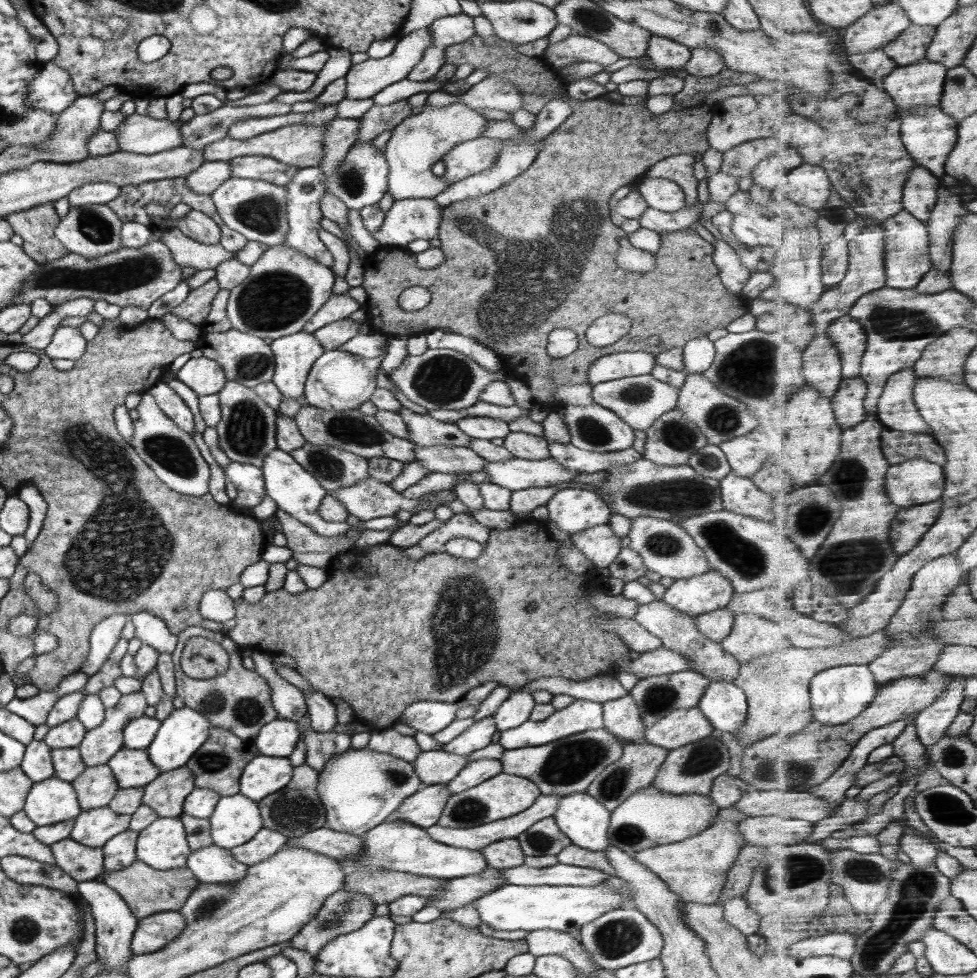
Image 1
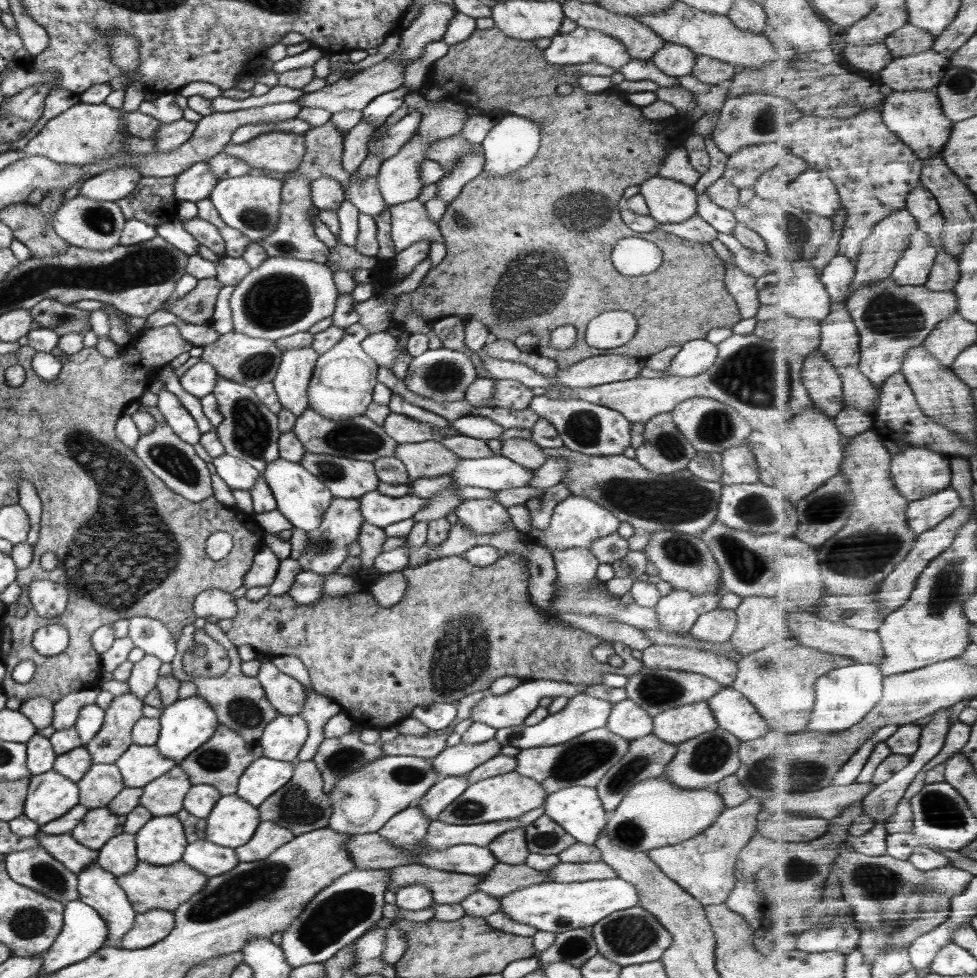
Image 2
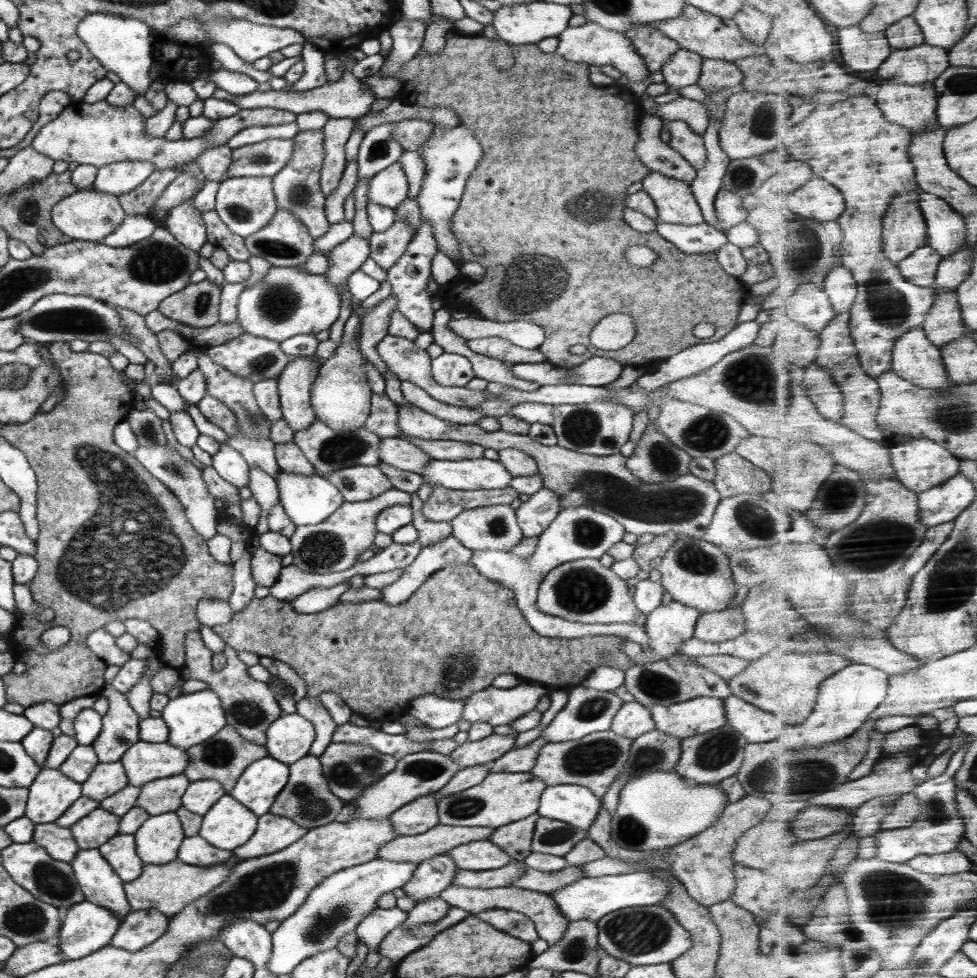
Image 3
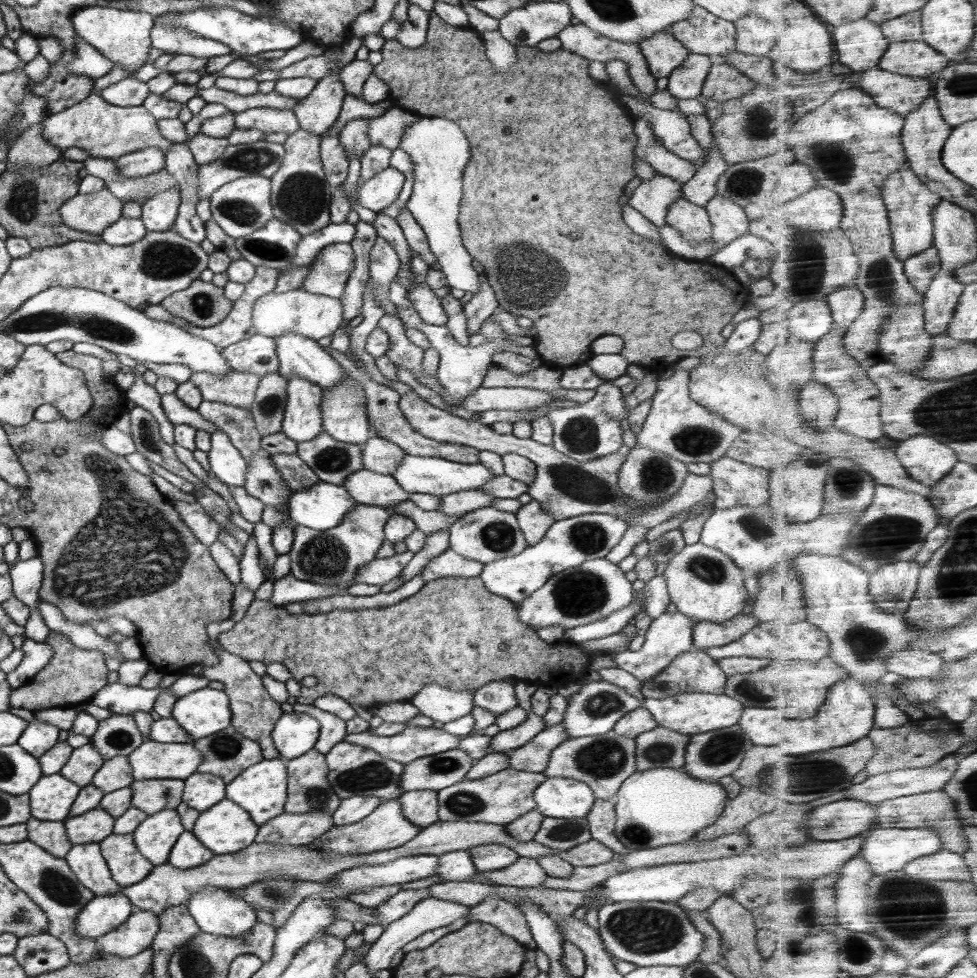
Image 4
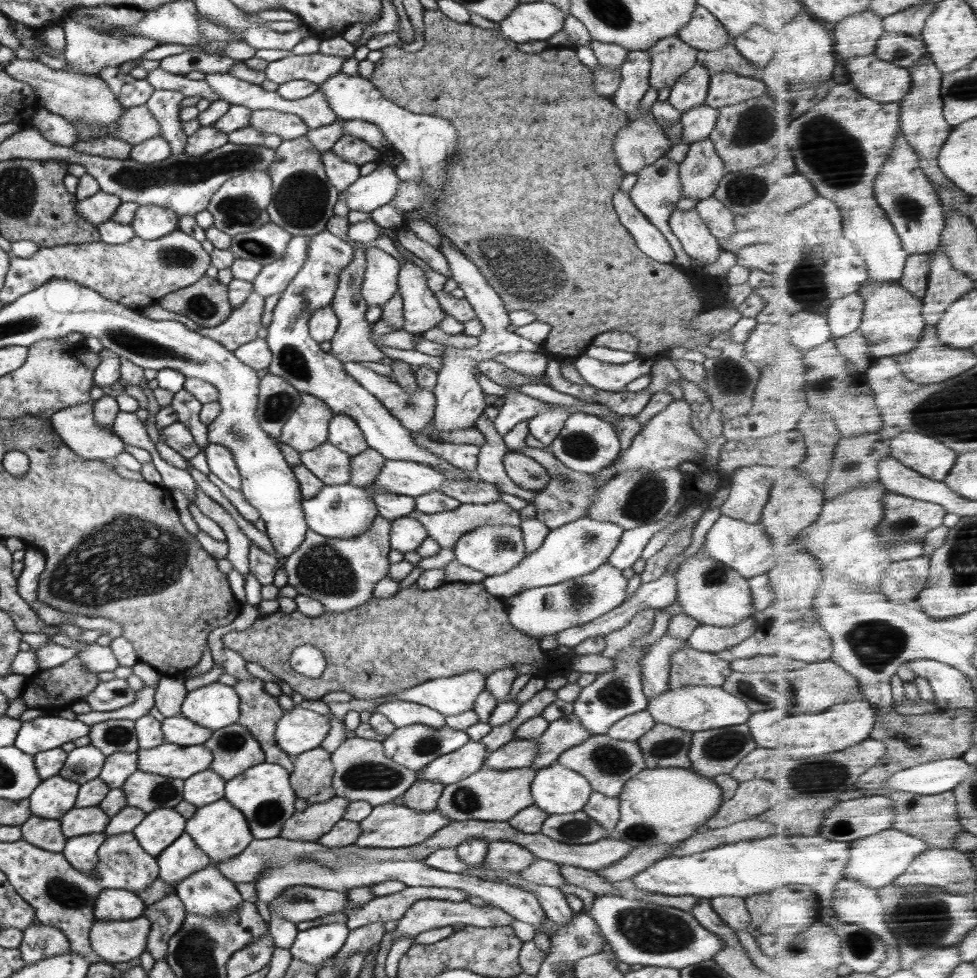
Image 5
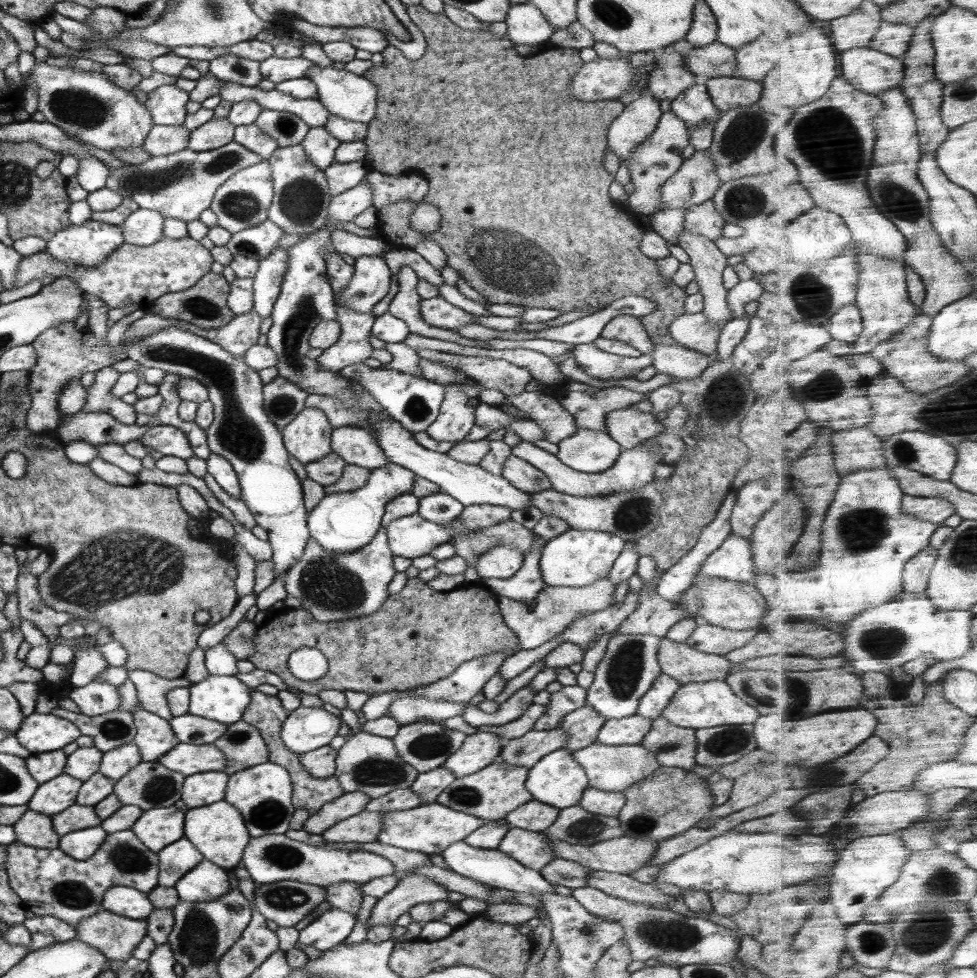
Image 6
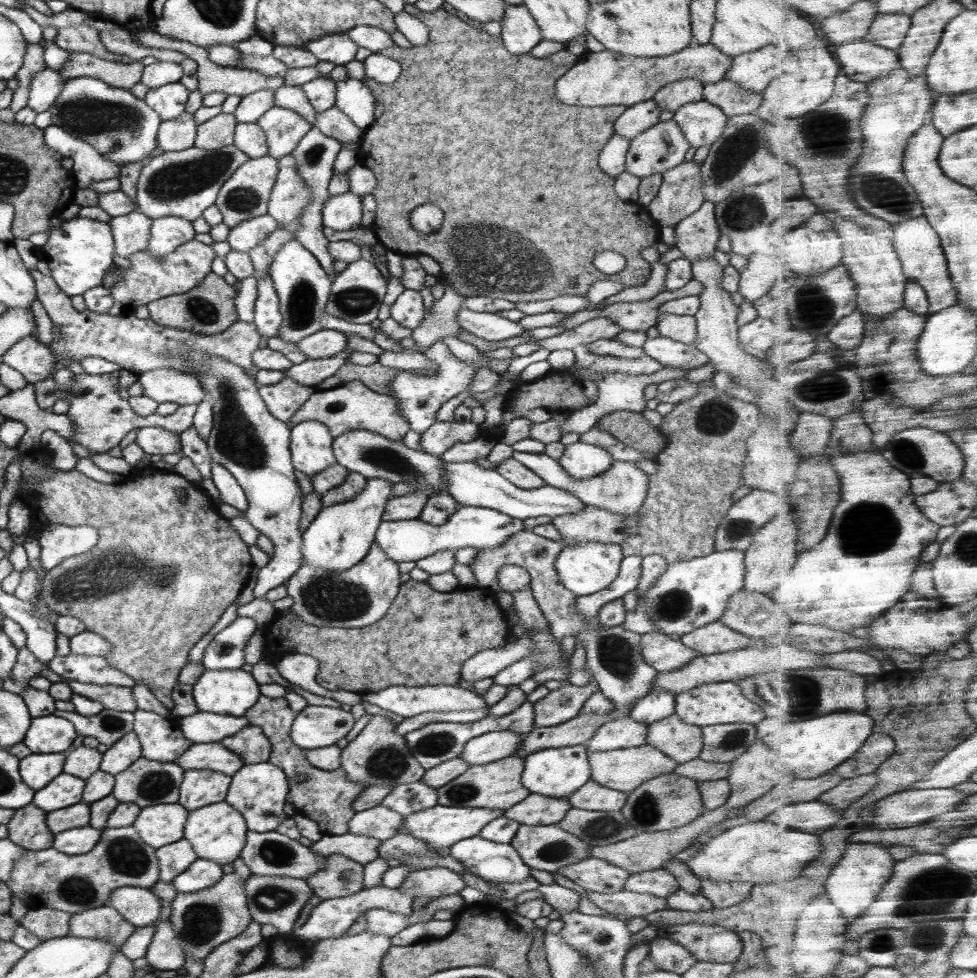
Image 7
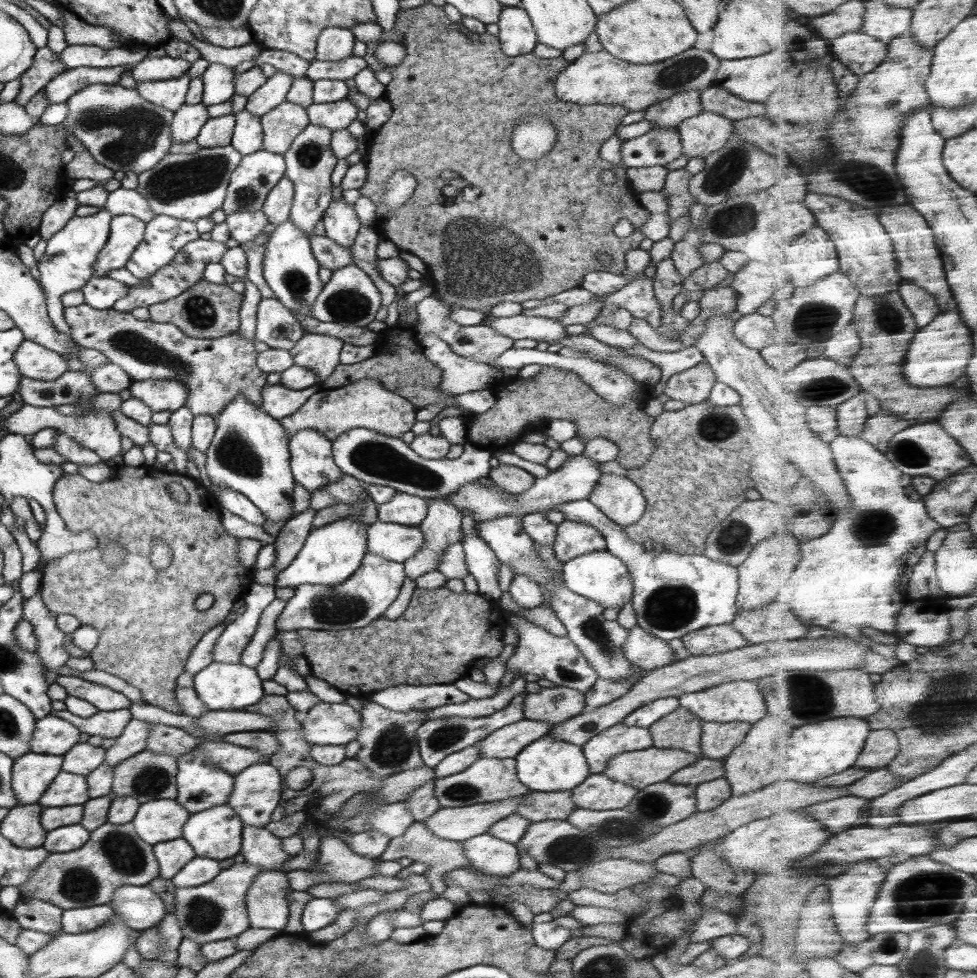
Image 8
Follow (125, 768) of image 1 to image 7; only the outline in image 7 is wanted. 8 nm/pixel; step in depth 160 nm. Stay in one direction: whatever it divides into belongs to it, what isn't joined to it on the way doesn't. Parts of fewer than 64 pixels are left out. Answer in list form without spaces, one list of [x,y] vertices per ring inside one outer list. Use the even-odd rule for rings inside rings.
[[[219,742],[192,743],[192,746],[185,750],[175,763],[184,770],[208,769],[230,776],[236,774],[245,765],[237,754],[230,752]]]

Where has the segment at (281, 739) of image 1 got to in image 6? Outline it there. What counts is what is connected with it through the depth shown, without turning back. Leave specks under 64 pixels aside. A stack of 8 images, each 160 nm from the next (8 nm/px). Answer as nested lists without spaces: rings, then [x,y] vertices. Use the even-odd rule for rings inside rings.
[[[300,706],[289,711],[280,736],[288,750],[301,755],[328,745],[340,726],[340,719],[323,707]]]

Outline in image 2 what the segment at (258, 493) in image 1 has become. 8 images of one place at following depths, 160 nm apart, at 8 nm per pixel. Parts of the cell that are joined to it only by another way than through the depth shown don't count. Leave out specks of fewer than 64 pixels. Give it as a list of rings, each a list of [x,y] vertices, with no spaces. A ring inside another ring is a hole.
[[[226,452],[222,456],[213,458],[212,463],[216,467],[217,475],[232,490],[250,491],[261,473],[248,462],[228,455]]]

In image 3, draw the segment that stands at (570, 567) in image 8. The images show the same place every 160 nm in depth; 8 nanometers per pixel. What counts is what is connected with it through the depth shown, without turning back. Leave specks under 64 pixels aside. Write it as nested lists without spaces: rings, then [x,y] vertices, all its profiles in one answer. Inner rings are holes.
[[[587,506],[563,508],[548,525],[548,528],[538,537],[536,551],[532,553],[532,556],[524,556],[524,559],[522,559],[512,552],[484,550],[482,552],[473,552],[472,565],[484,578],[500,584],[506,590],[512,590],[517,607],[522,612],[526,623],[534,632],[544,638],[572,639],[613,635],[626,637],[628,640],[646,645],[650,642],[650,639],[646,636],[645,628],[636,626],[634,623],[582,624],[563,621],[558,617],[540,613],[536,606],[538,588],[550,570],[554,570],[556,566],[566,564],[566,562],[582,560],[582,558],[599,560],[610,550],[610,546],[622,541],[625,532],[626,530],[621,522],[595,508]]]

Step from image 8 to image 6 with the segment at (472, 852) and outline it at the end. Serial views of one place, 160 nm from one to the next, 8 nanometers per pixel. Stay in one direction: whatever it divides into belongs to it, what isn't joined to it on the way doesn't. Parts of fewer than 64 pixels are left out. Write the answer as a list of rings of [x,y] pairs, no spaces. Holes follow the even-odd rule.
[[[462,840],[447,846],[440,855],[450,870],[462,876],[475,878],[478,882],[489,884],[493,888],[505,888],[506,890],[513,890],[513,892],[522,892],[524,894],[555,892],[555,888],[540,874],[540,871],[524,866],[509,854],[497,849],[476,848]]]

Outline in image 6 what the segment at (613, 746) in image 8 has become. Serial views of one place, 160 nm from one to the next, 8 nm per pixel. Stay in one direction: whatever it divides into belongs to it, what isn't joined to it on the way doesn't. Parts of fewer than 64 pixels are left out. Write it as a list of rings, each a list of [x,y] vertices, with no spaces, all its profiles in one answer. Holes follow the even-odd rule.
[[[638,714],[624,718],[611,718],[600,728],[597,741],[610,746],[640,744],[650,730],[651,724],[652,719]]]

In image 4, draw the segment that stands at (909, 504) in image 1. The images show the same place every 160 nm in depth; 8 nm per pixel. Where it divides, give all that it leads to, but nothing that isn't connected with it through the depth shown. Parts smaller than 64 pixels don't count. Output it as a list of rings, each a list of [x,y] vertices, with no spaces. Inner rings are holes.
[[[930,435],[904,440],[896,451],[912,477],[928,486],[946,478],[960,461],[956,450]]]

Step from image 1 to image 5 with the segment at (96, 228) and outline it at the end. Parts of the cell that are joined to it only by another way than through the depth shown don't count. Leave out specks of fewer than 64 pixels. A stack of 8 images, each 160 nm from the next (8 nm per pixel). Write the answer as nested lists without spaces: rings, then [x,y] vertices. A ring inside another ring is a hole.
[[[100,190],[84,200],[77,201],[76,210],[80,217],[98,227],[104,222],[111,221],[112,215],[122,203],[118,196]]]

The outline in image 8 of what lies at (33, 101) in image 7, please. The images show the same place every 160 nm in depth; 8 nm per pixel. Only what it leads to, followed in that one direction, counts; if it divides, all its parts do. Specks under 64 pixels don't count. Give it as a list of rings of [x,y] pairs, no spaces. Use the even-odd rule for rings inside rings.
[[[133,64],[114,66],[112,68],[92,68],[91,66],[79,66],[62,72],[52,78],[44,91],[49,105],[66,103],[70,96],[84,90],[86,86],[96,84],[118,84],[121,76],[126,71],[132,71]]]

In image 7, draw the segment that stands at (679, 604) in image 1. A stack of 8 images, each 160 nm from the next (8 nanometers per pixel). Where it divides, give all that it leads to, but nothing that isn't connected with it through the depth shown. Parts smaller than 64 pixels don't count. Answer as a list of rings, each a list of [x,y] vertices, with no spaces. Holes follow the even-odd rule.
[[[650,692],[641,697],[629,714],[635,721],[652,724],[675,713],[675,696],[670,692]]]

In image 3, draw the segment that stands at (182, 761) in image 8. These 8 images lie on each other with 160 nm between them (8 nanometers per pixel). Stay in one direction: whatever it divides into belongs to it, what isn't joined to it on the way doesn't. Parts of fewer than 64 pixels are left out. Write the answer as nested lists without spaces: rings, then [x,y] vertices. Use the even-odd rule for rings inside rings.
[[[196,780],[189,782],[188,788],[182,795],[181,803],[190,812],[204,816],[210,807],[224,795],[226,795],[226,791],[218,781]]]

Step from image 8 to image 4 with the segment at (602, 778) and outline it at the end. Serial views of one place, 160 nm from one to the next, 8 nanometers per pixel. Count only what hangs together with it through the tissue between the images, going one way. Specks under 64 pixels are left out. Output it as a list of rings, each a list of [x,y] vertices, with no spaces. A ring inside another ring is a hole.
[[[596,798],[585,819],[588,821],[593,840],[610,847],[610,850],[613,850],[615,853],[626,855],[629,853],[630,850],[616,838],[616,813],[613,800],[606,801]]]

